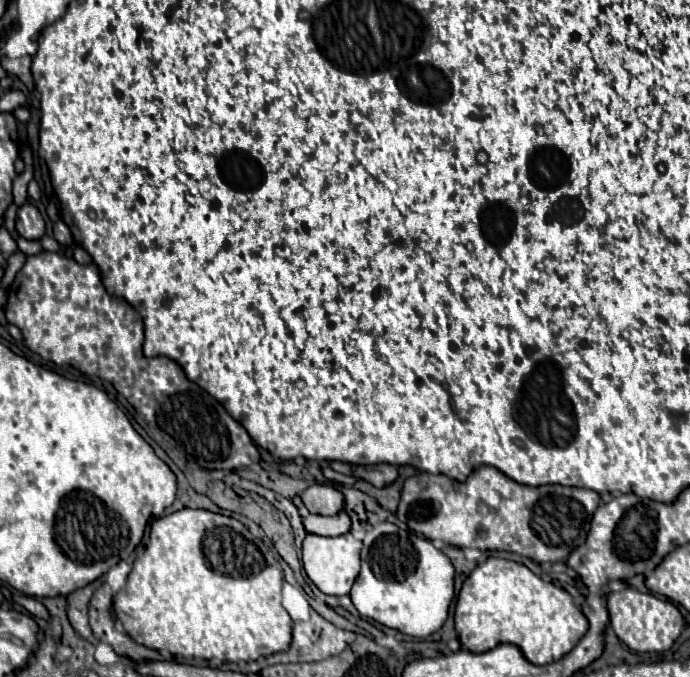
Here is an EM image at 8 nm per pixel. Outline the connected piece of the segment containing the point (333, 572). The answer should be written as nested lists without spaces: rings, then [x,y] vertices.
[[[351,532],[335,538],[325,538],[317,534],[307,534],[303,540],[303,568],[309,576],[309,580],[329,596],[347,596],[357,574],[359,574],[359,552],[361,542],[351,536]]]

